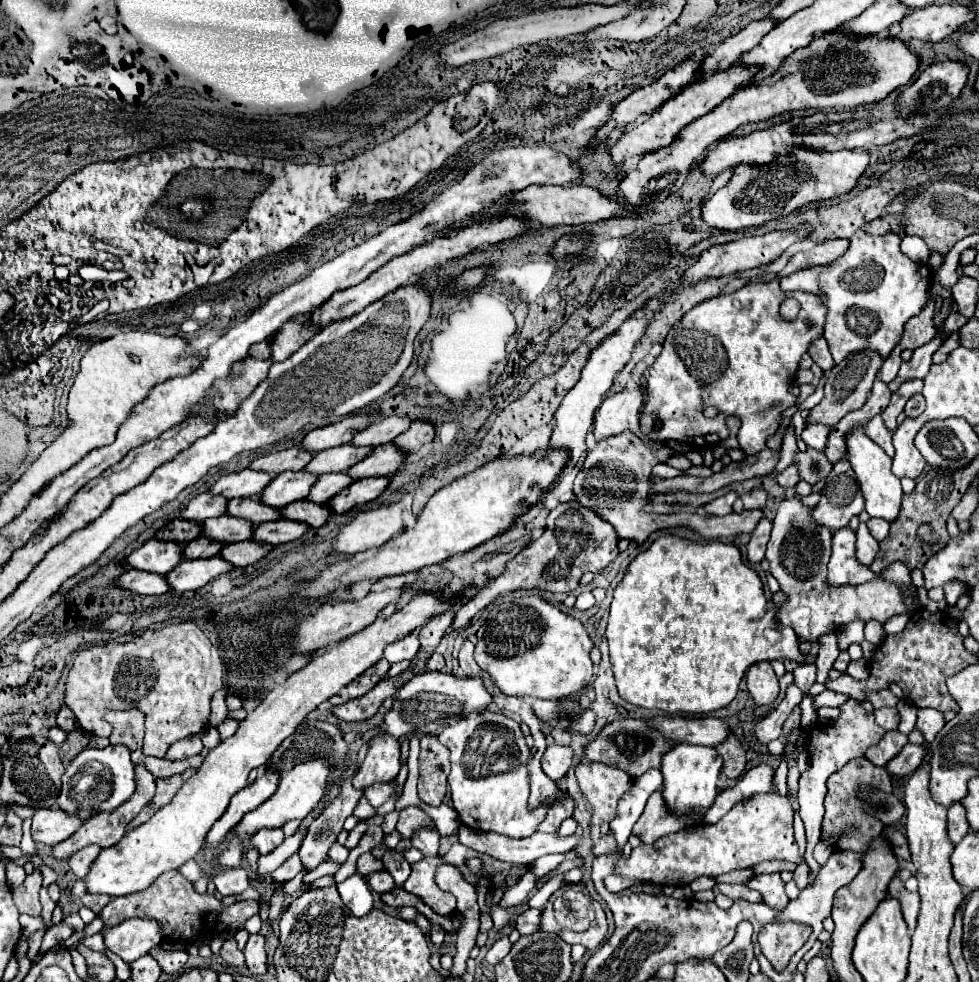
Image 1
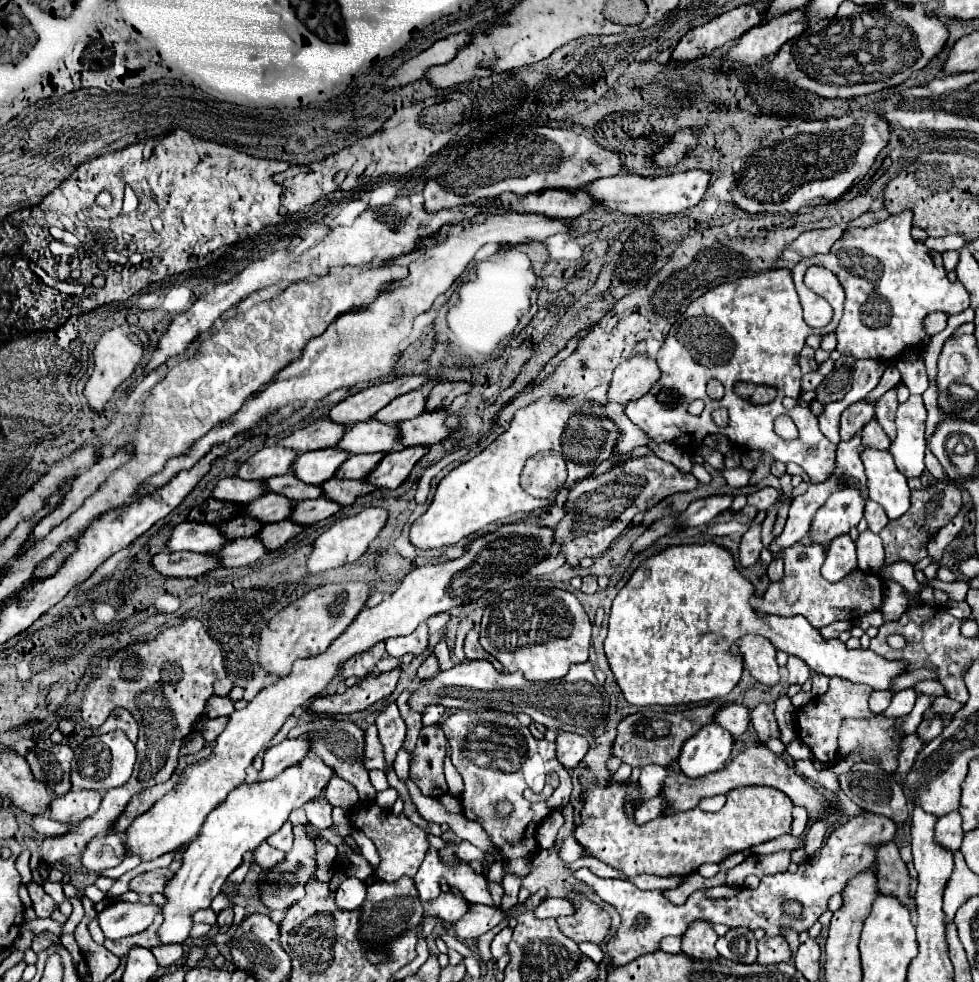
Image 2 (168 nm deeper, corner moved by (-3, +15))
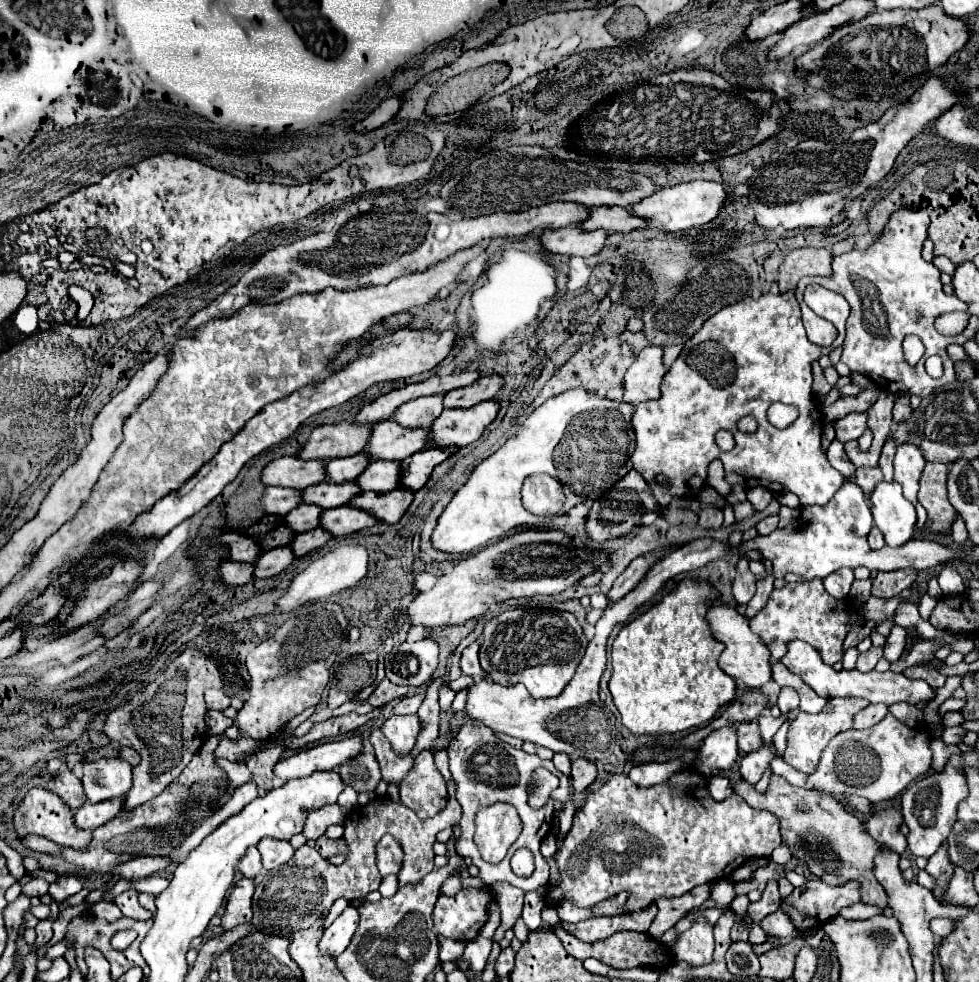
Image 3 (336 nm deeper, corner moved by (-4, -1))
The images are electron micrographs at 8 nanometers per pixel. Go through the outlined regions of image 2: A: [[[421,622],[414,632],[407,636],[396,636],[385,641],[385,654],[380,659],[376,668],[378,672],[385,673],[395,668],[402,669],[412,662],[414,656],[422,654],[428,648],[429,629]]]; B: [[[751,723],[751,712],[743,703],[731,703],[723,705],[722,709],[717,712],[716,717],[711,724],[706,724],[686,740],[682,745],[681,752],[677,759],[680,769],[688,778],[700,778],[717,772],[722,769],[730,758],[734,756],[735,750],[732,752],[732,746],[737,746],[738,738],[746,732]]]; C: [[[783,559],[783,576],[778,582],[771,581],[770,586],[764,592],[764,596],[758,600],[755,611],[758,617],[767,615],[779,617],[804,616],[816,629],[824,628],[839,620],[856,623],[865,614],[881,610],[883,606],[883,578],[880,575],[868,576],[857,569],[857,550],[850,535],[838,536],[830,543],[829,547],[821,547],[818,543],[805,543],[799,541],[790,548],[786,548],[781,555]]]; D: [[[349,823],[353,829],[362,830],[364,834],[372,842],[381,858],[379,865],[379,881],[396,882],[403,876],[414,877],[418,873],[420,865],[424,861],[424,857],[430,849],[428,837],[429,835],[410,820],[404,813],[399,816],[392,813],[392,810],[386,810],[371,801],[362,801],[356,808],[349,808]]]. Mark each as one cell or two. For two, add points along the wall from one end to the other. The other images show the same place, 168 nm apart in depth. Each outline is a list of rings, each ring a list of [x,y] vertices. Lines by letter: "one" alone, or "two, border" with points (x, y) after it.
A: two, border (385, 654), (395, 657), (405, 654), (414, 655)
B: two, border (713, 721), (719, 723), (736, 740)
C: two, border (826, 548), (823, 564), (820, 567), (820, 573), (826, 579), (836, 582), (857, 569)
D: one

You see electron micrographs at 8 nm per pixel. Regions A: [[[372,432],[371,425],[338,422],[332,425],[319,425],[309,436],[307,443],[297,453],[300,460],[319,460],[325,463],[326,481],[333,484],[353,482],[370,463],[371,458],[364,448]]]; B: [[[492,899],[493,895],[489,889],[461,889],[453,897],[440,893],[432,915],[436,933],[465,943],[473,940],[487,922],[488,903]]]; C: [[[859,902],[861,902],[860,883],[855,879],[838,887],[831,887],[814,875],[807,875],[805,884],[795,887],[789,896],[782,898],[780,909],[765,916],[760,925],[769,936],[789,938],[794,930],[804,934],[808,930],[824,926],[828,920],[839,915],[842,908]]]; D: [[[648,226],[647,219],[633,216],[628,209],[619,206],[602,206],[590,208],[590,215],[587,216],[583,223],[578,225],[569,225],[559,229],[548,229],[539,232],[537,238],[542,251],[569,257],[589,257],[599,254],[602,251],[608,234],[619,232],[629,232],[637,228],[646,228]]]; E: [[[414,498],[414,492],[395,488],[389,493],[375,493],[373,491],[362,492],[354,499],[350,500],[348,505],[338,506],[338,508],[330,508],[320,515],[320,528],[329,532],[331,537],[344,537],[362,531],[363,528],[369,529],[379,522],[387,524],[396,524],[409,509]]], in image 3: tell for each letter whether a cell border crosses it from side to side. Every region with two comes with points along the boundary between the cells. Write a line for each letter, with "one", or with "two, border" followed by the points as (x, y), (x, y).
A: two, border (363, 451), (361, 450), (354, 455), (346, 457), (336, 457), (326, 462)
B: one
C: two, border (780, 910), (788, 915), (795, 929)
D: two, border (577, 227), (587, 230), (601, 228), (608, 233)
E: two, border (349, 504), (371, 513), (380, 521)

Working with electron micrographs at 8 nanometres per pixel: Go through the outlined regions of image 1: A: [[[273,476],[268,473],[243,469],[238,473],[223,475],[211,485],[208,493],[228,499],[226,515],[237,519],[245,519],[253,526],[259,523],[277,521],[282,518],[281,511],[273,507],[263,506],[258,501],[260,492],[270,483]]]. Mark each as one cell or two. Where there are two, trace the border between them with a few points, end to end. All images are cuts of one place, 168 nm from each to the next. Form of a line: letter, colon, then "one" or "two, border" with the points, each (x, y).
A: two, border (257, 498), (242, 496), (228, 500)

